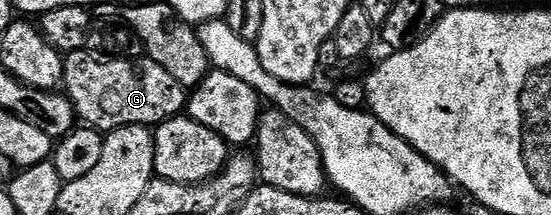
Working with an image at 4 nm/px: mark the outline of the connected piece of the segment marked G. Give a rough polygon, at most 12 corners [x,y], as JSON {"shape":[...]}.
{"shape":[[65,54],[83,126],[157,127],[188,90],[145,55]]}

